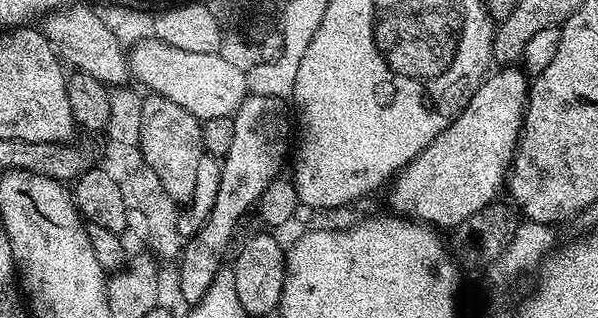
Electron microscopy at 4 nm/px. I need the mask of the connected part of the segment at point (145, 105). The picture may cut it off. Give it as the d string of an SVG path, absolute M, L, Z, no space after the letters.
M149 95L141 103L141 135L139 144L141 154L163 183L163 191L172 201L184 203L197 193L197 180L201 177L201 127L202 122L187 107L171 103L171 99Z

